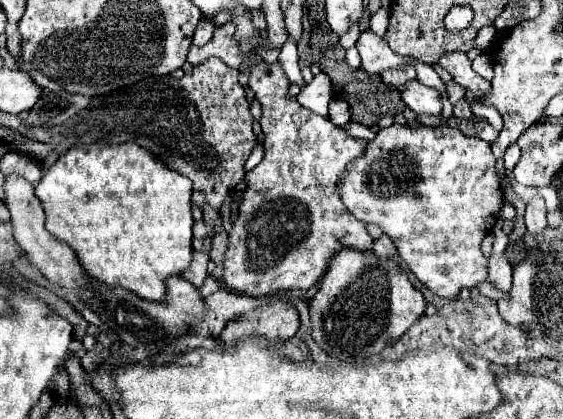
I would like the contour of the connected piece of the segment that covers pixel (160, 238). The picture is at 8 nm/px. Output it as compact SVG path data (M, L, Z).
M92 143L68 149L36 185L36 197L46 211L46 229L68 243L86 273L108 285L120 285L142 299L162 301L164 279L180 275L192 261L192 181L164 165L136 143Z

